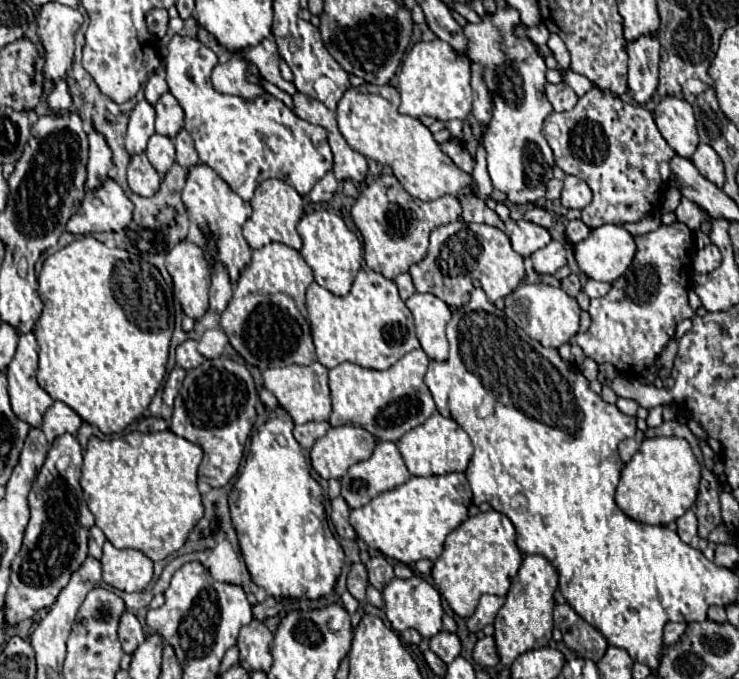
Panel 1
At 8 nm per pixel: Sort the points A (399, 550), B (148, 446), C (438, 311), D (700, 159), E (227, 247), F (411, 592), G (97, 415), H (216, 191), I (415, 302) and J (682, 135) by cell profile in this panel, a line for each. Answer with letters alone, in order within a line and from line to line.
A
B
C I
D
E H
F
G
J

